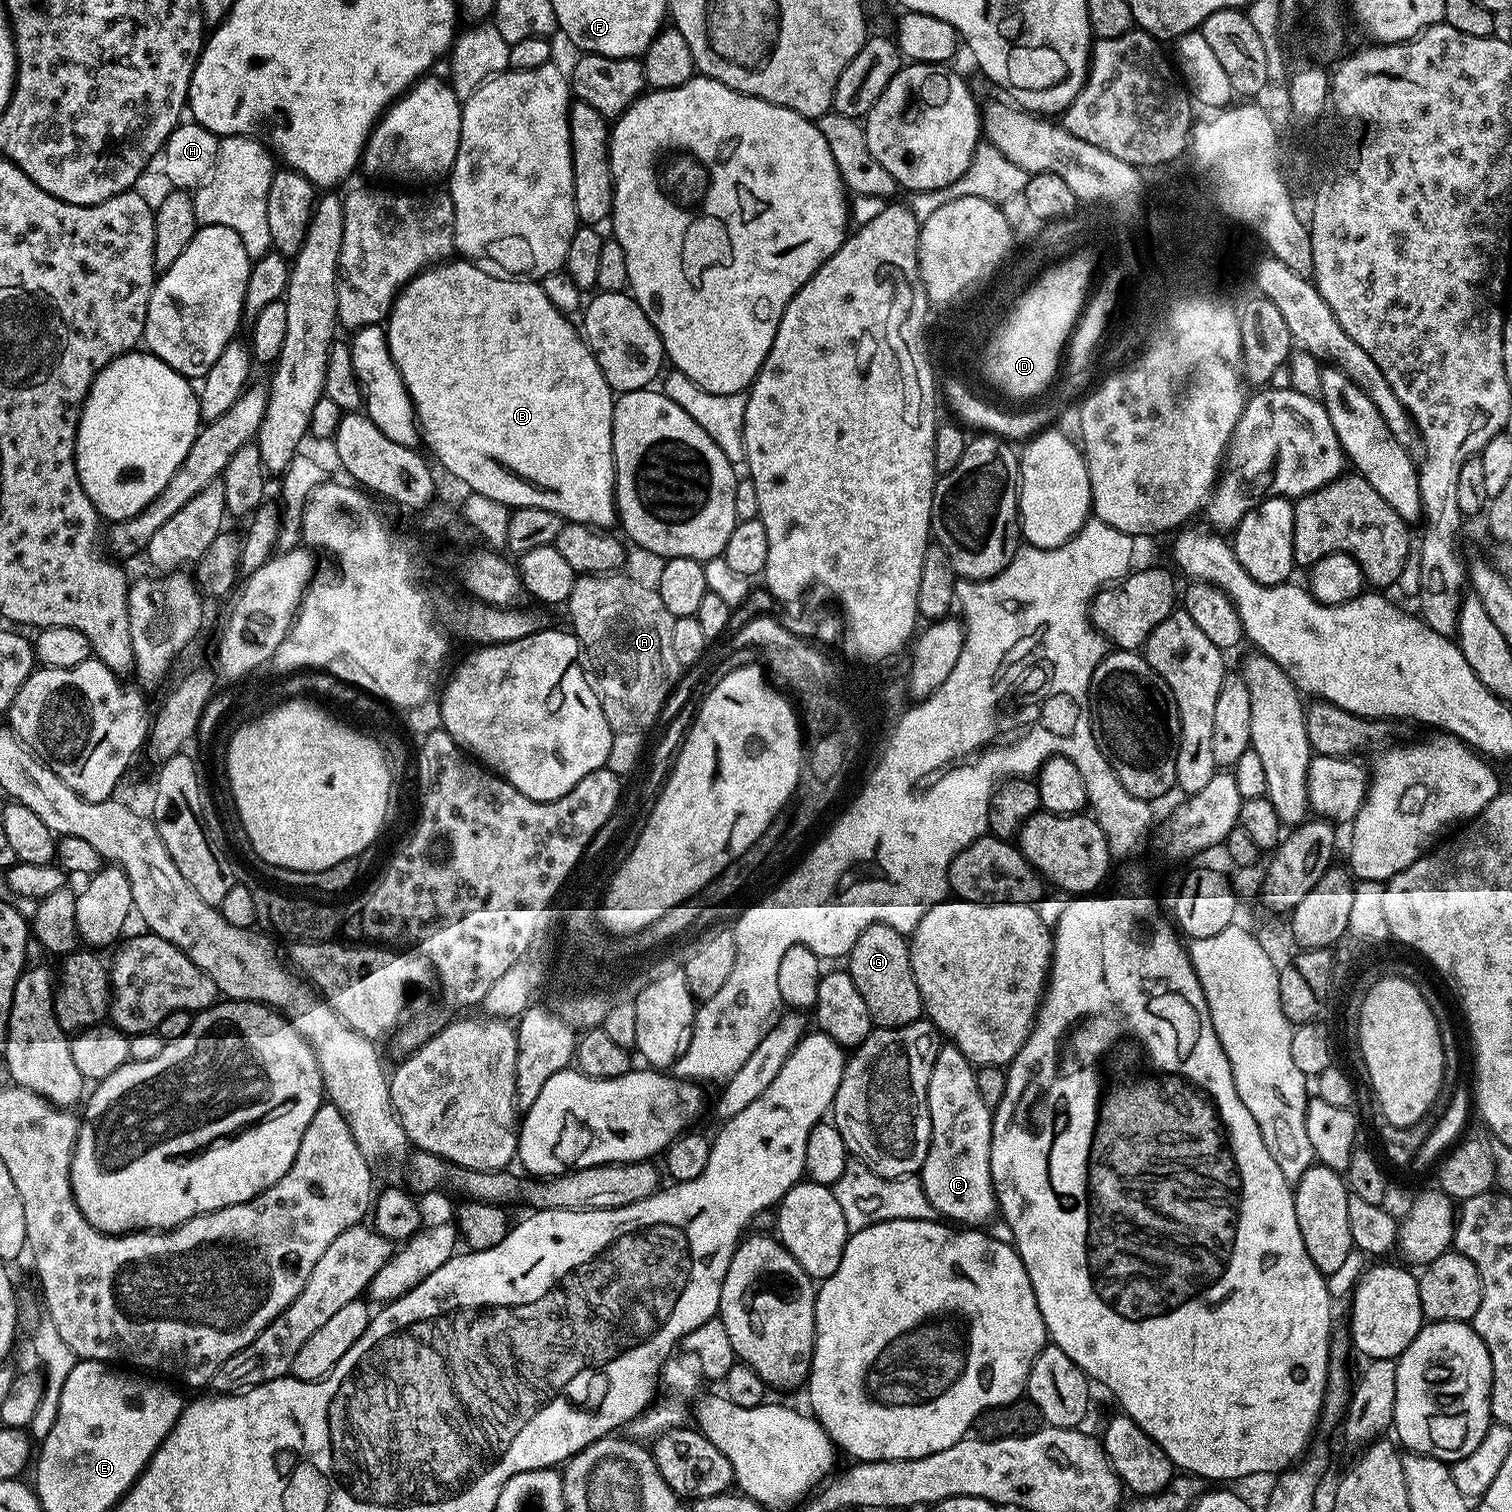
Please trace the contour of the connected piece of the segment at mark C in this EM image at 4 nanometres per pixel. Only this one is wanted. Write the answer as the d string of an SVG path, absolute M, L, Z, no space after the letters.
M950 1042L941 1046L938 1058L934 1058L934 1070L930 1070L928 1105L932 1123L932 1145L926 1150L926 1158L918 1173L922 1190L926 1198L930 1198L930 1206L934 1206L937 1217L960 1226L987 1225L998 1212L996 1191L990 1174L993 1109L988 1108L986 1102L982 1102L982 1094L978 1094L976 1068L965 1058L962 1050L958 1050Z

